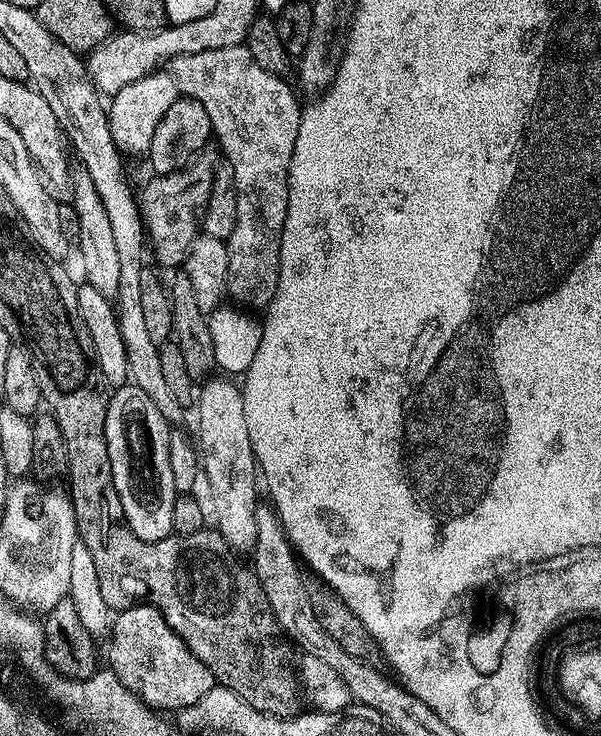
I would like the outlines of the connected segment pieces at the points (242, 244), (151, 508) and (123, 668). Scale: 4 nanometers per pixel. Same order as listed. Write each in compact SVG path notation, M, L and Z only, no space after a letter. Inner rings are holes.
M247 46L202 50L202 54L179 56L174 62L174 75L176 85L185 97L202 102L202 106L206 106L206 114L210 114L212 123L212 136L218 138L223 159L234 170L236 225L234 234L230 234L226 241L230 258L227 295L233 296L237 300L233 301L245 309L267 309L268 303L274 298L274 290L278 290L281 265L280 239L288 209L288 171L290 158L294 154L294 138L298 138L301 101L293 85L291 83L288 85L283 80L285 78L283 75L262 70L262 66L254 62Z
M129 382L121 384L109 395L108 409L106 410L106 450L110 454L110 470L114 474L114 486L118 490L118 498L122 498L122 510L124 511L124 520L130 526L130 530L134 530L134 534L138 534L138 538L142 538L146 542L158 542L173 535L172 523L170 522L170 514L174 510L174 502L178 495L174 486L174 477L170 471L170 420L159 412L158 407L150 400L145 390L142 390Z
M141 602L132 605L131 608L123 609L111 625L111 640L107 667L135 696L139 696L153 710L188 708L191 704L199 705L206 698L206 694L210 694L210 690L217 687L217 682L210 674L210 670L206 670L206 666L202 666L198 658L194 658L194 654L184 645L182 638L174 634L174 630L168 625L163 614L151 604Z

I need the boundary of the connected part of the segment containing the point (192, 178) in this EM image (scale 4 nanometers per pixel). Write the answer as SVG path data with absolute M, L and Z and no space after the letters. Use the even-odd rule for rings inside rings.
M209 146L199 153L187 166L165 176L156 174L152 181L139 193L139 212L150 246L164 268L176 270L188 257L190 246L202 232L202 213L208 207L208 199L216 178L216 170L222 156L215 147Z

